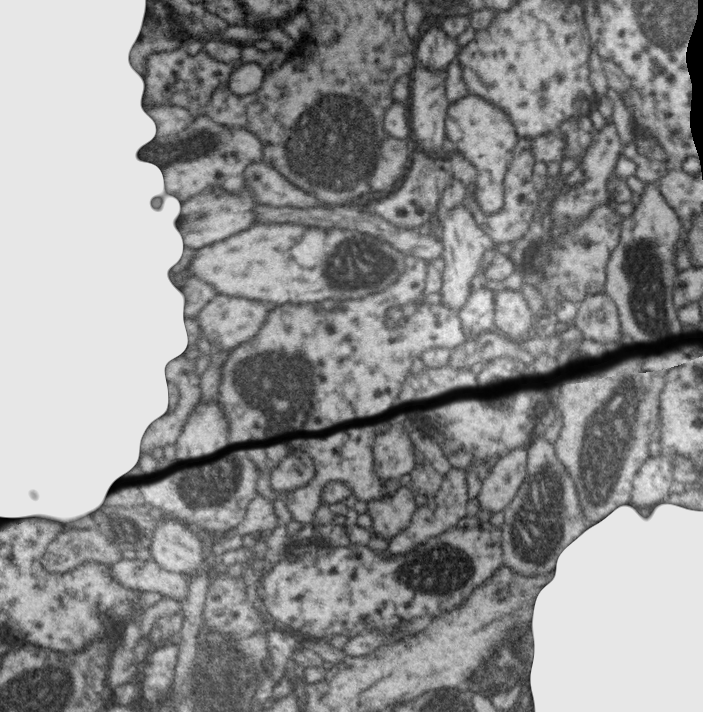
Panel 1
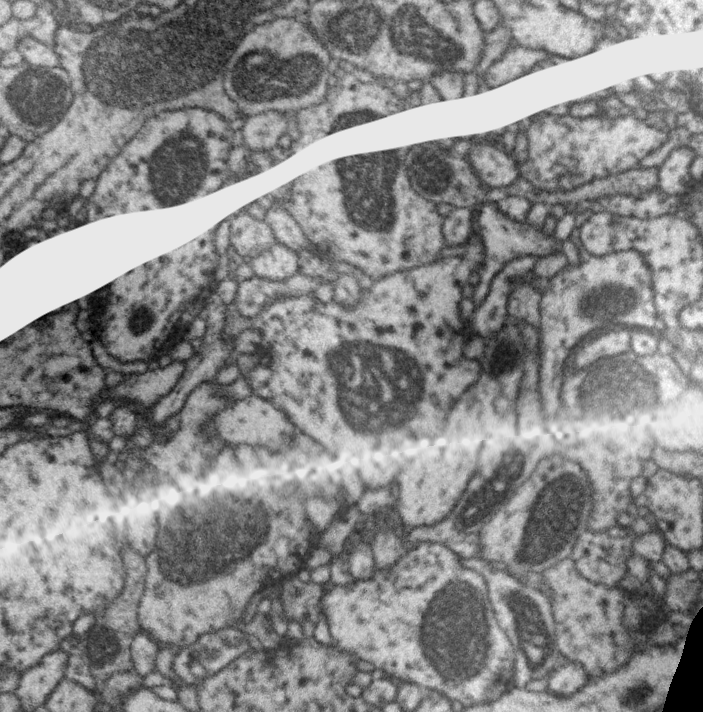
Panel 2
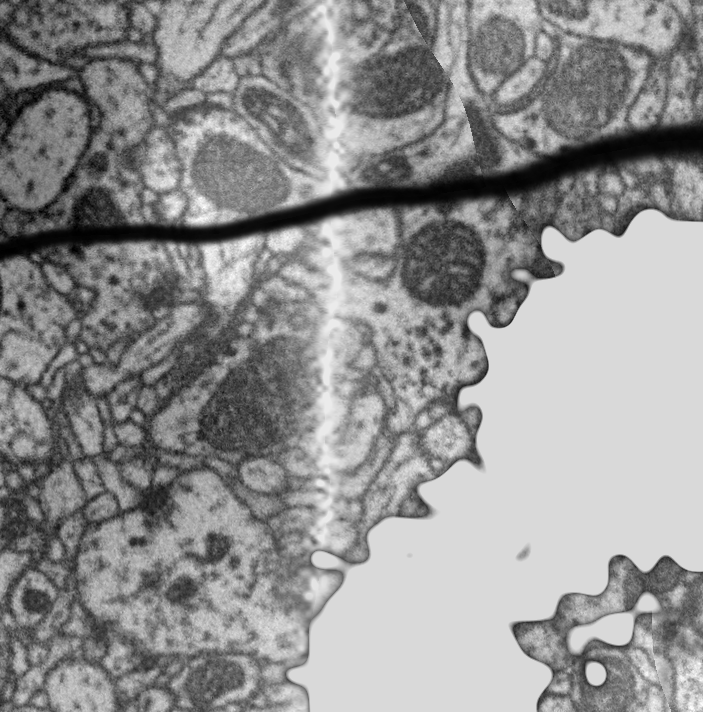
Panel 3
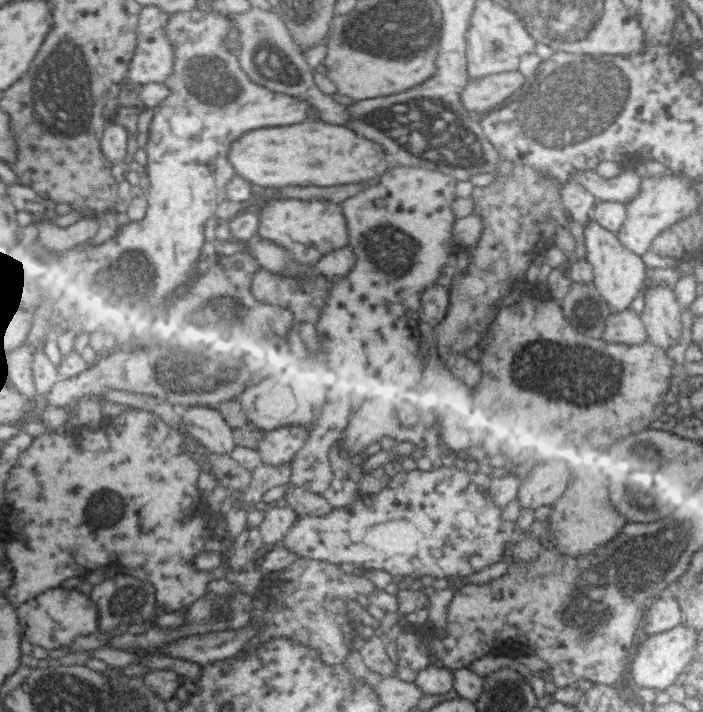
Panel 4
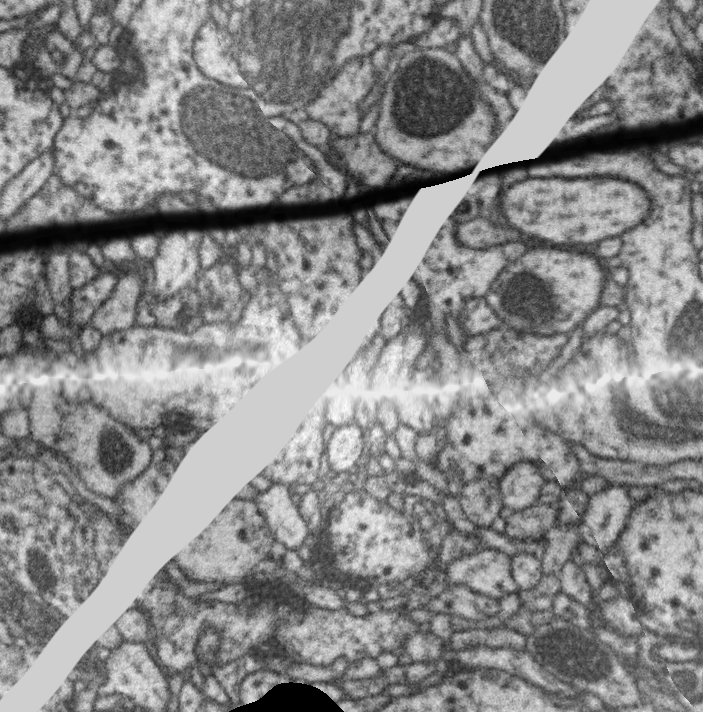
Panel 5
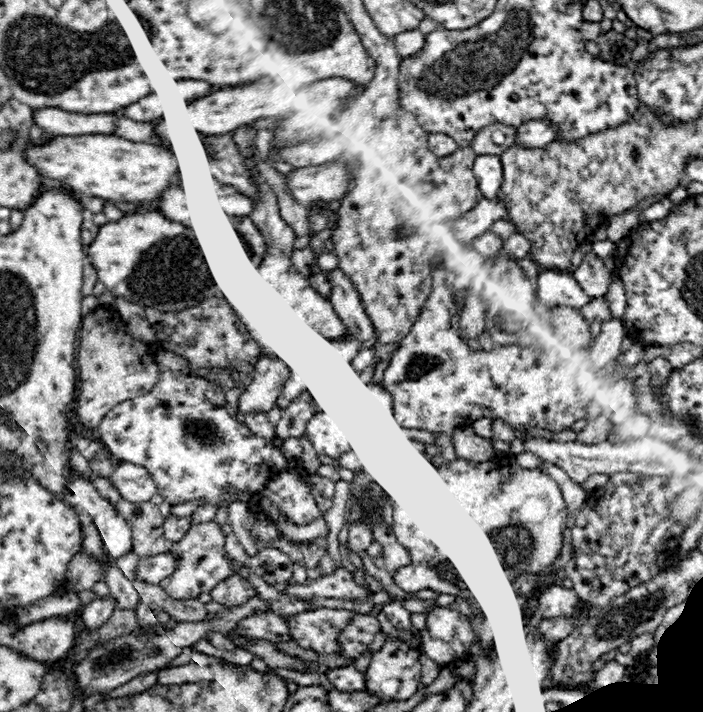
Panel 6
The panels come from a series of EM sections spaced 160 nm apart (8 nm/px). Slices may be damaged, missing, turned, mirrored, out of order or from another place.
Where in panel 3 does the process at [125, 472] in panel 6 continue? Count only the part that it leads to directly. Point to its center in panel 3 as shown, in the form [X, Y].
[369, 410]

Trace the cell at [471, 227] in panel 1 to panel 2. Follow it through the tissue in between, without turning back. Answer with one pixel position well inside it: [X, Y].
[504, 238]

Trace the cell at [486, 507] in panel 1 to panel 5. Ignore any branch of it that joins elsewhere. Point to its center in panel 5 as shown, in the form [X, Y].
[284, 522]

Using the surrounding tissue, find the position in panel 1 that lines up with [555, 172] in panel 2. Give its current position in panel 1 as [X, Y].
[529, 266]

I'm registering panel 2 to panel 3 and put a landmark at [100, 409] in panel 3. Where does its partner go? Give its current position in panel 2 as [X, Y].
[152, 693]

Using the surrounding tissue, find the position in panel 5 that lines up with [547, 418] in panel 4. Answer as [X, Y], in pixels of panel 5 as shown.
[200, 396]

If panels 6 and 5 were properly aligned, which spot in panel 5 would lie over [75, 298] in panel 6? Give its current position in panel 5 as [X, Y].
[635, 333]

